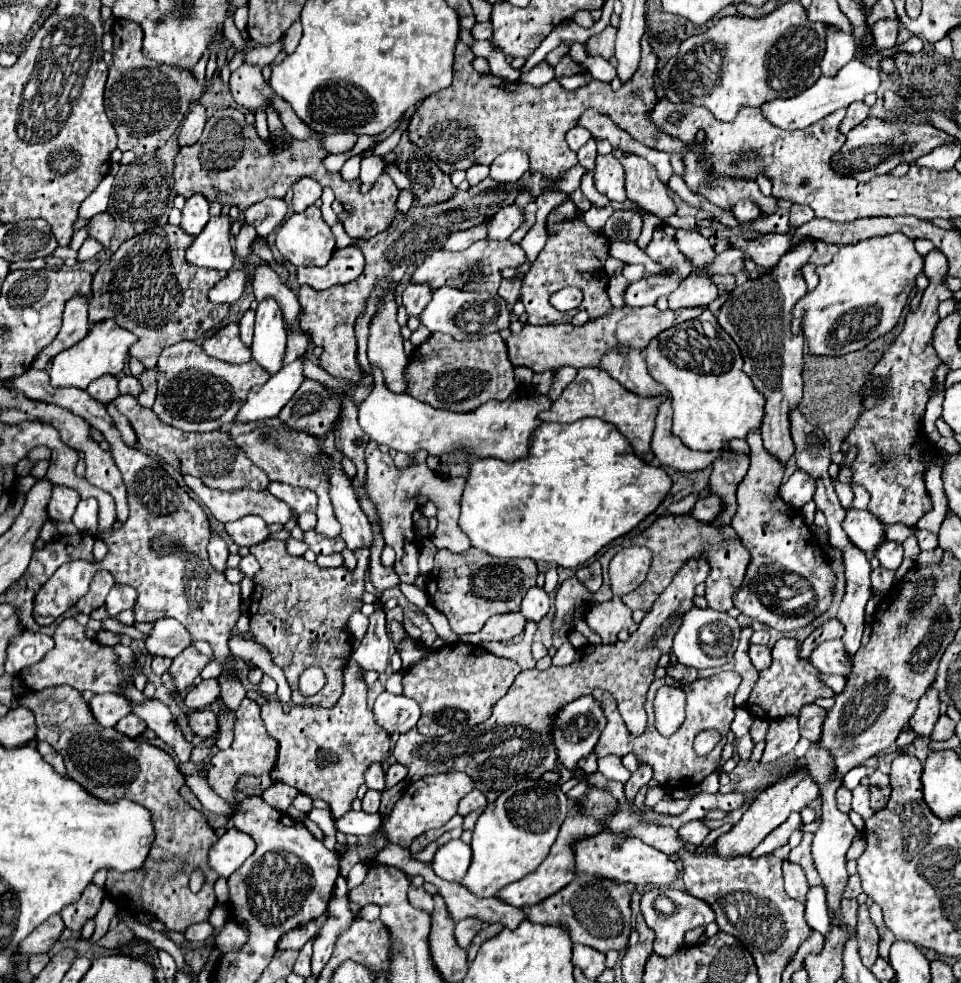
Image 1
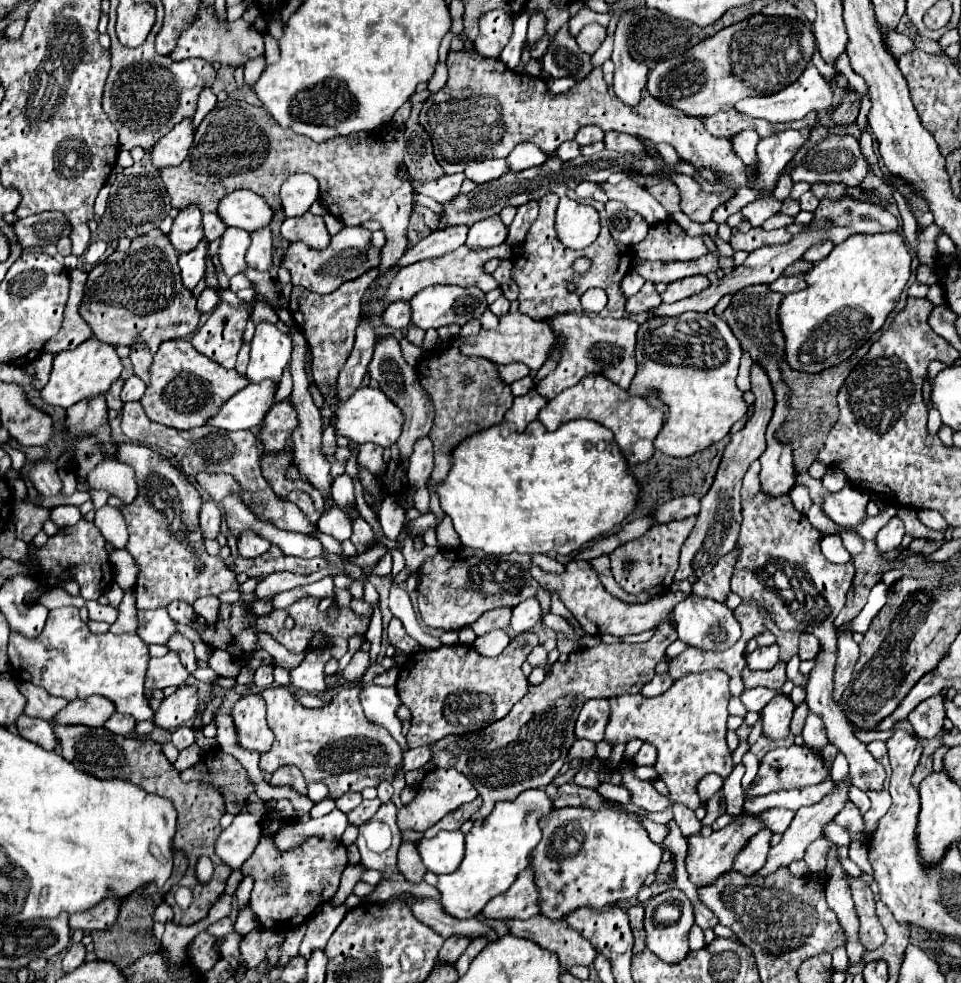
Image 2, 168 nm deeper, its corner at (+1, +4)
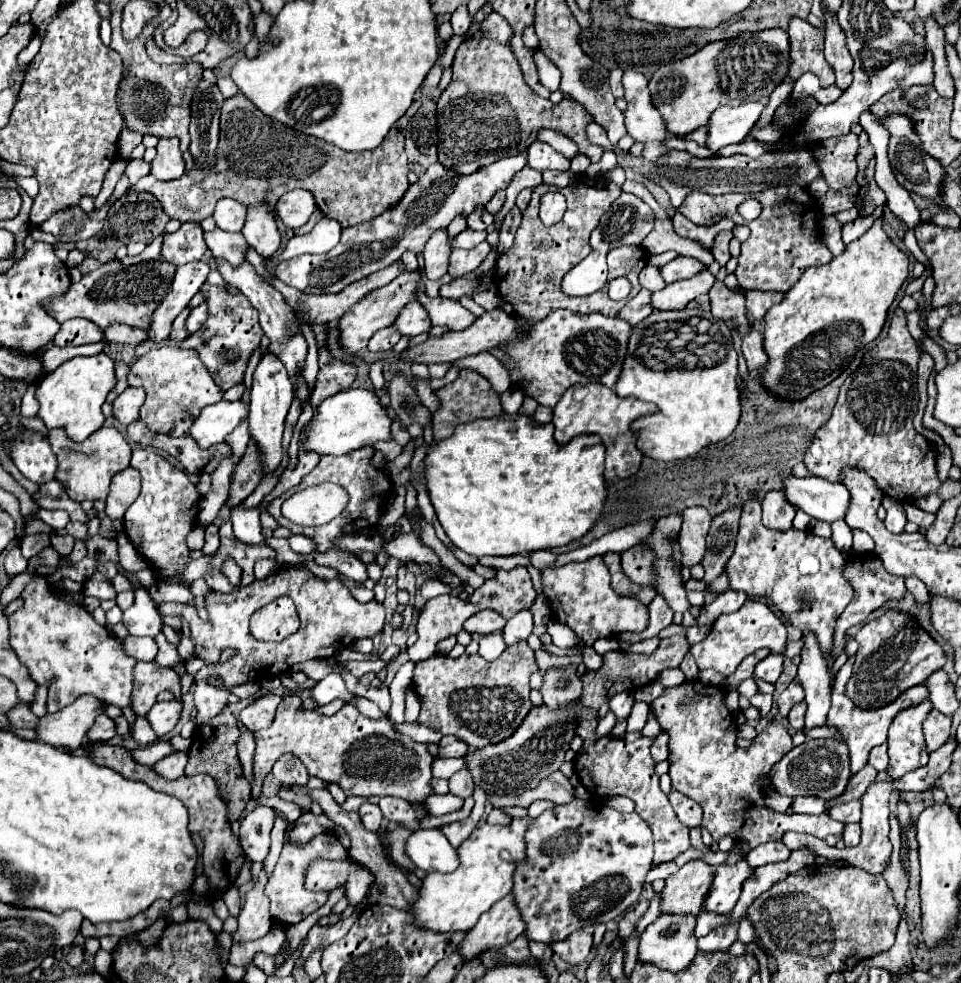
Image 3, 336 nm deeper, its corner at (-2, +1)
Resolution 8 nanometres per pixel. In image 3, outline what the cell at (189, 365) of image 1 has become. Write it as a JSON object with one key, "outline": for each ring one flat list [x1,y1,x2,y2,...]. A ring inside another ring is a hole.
{"outline":[[163,345,141,355,133,363,127,379,131,387,143,387,147,391,139,419,153,433,163,433,169,437,189,435,189,427,193,425,193,419,197,419,201,409,223,399,221,387,213,383,213,377,209,375,209,371,205,371,205,365,201,363,197,351,181,349,177,345]]}

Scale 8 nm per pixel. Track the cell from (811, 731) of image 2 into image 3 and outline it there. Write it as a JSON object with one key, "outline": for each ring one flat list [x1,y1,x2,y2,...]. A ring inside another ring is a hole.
{"outline":[[803,631,805,647,801,653,799,675,797,681,805,689,807,713,805,713,805,727,821,727,825,725,825,715,831,707,831,683,825,669,825,659,819,651,819,645,811,631]]}

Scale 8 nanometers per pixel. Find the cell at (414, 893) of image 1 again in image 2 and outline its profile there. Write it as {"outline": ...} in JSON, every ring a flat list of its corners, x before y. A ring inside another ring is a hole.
{"outline":[[402,842,400,852,398,852,398,868,400,872,406,876,406,880,410,882,420,882,426,868,416,852,416,844,414,842]]}

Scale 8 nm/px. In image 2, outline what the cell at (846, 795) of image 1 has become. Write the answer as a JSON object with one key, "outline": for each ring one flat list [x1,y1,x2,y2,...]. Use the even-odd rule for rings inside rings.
{"outline":[[850,800,846,802,846,808,834,818,836,824,844,826,850,832,850,840,858,840,864,836,864,820,862,814,858,812,858,808,854,808,854,804,850,804]]}

